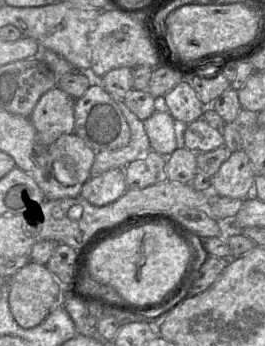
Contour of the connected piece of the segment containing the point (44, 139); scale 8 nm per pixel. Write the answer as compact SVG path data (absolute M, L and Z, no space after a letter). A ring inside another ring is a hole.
M57 85L41 96L30 120L43 146L50 146L63 134L74 133L75 100Z

